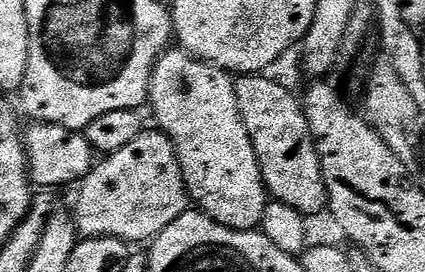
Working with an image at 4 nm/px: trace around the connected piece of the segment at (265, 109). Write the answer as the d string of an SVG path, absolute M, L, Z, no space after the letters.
M267 74L242 75L235 80L238 109L242 121L246 125L246 133L254 145L254 153L258 157L260 172L264 178L269 196L275 202L285 203L306 217L313 217L328 206L328 190L322 177L322 165L318 161L316 146L310 133L310 125L306 121L303 102L292 91L287 91L280 83L267 79Z

